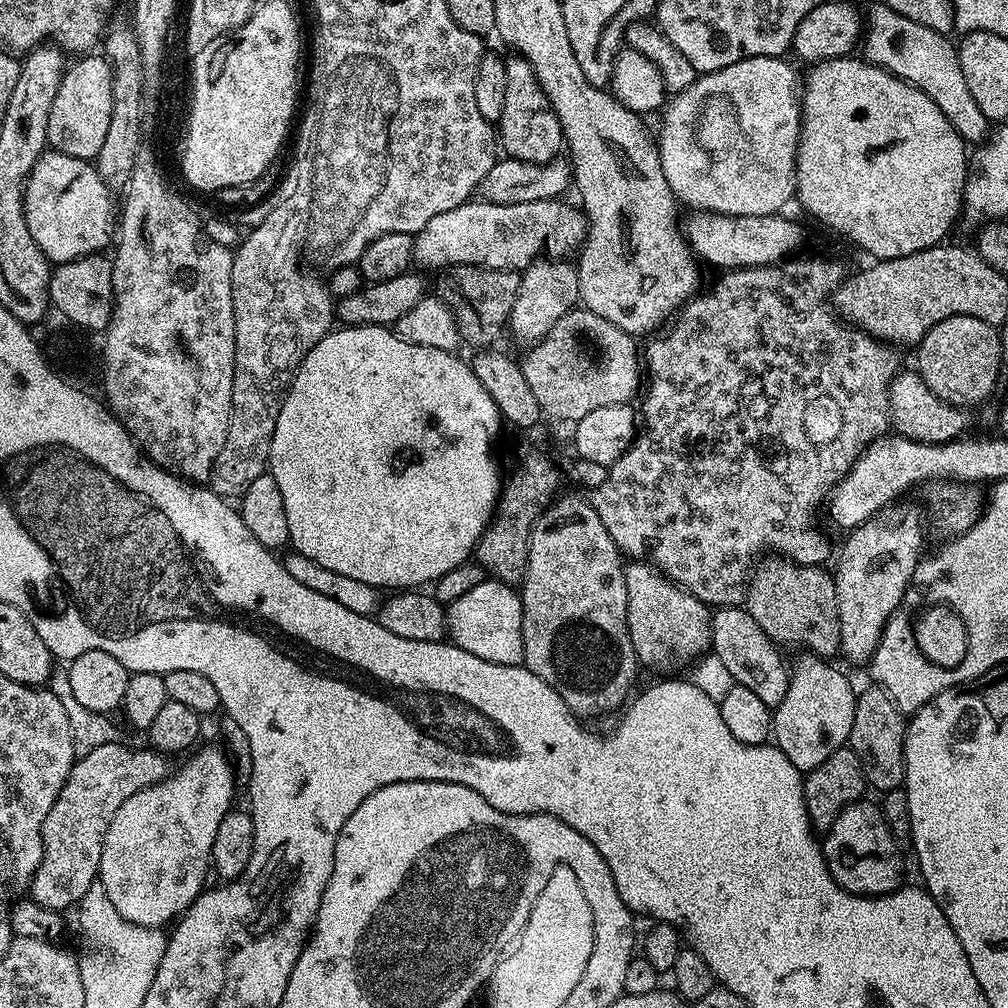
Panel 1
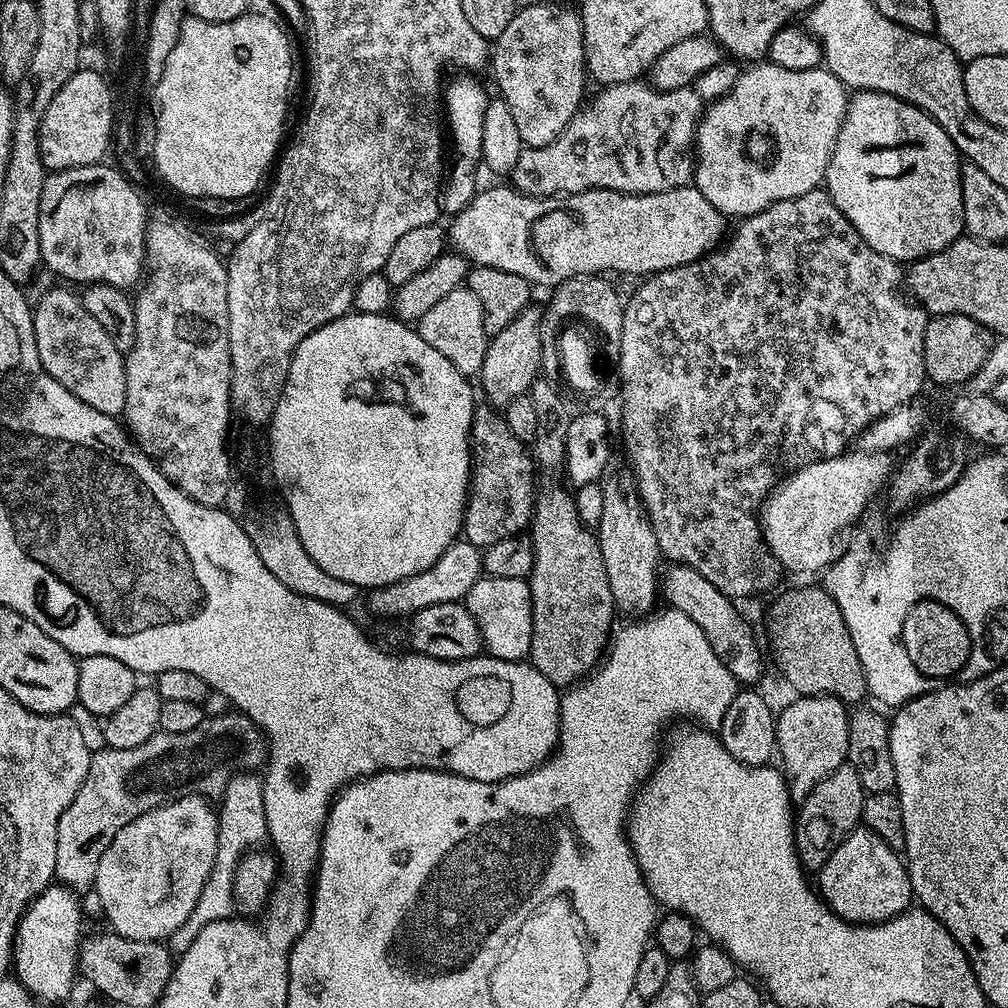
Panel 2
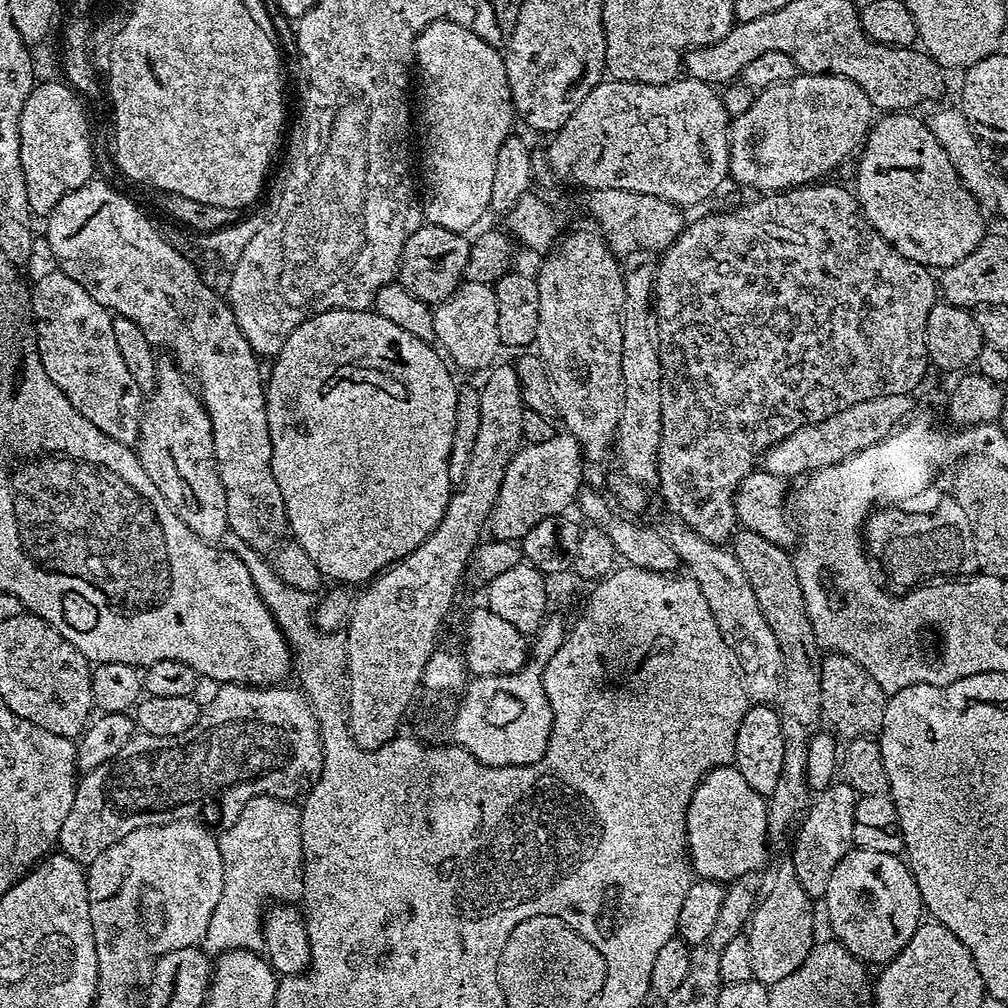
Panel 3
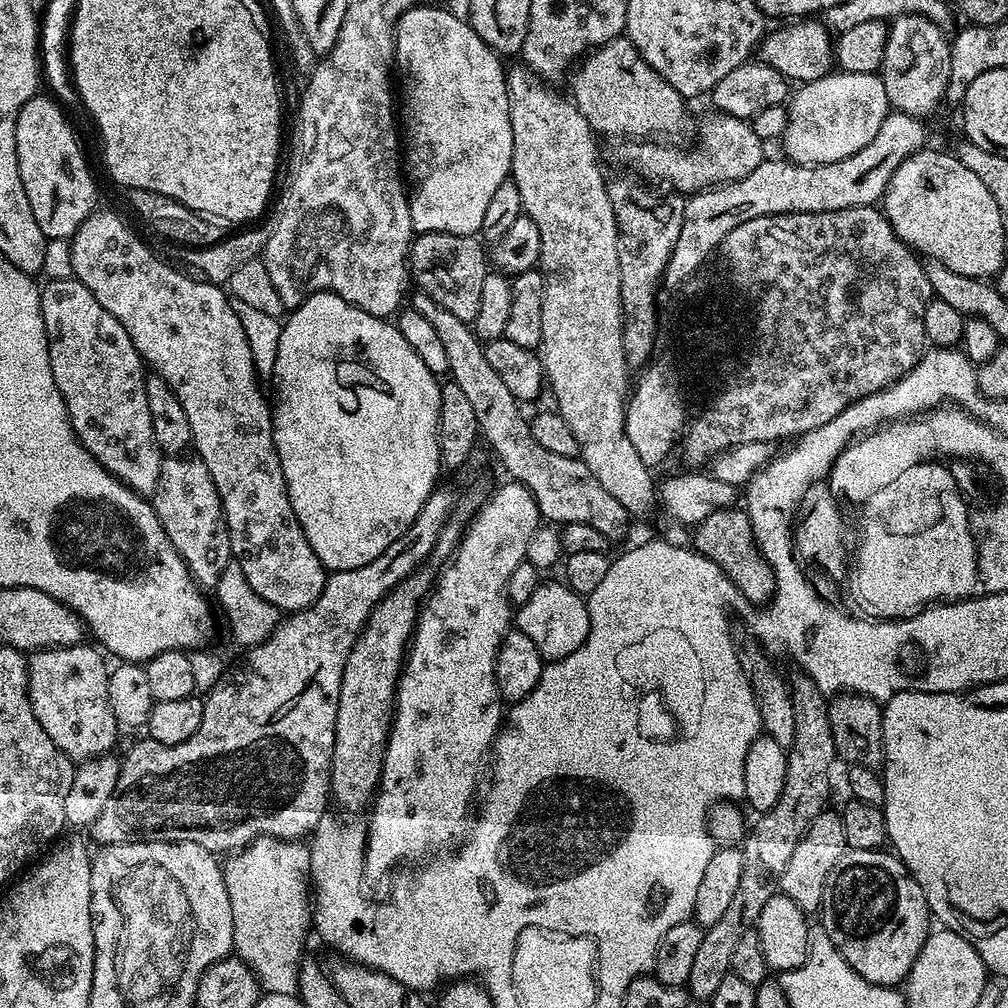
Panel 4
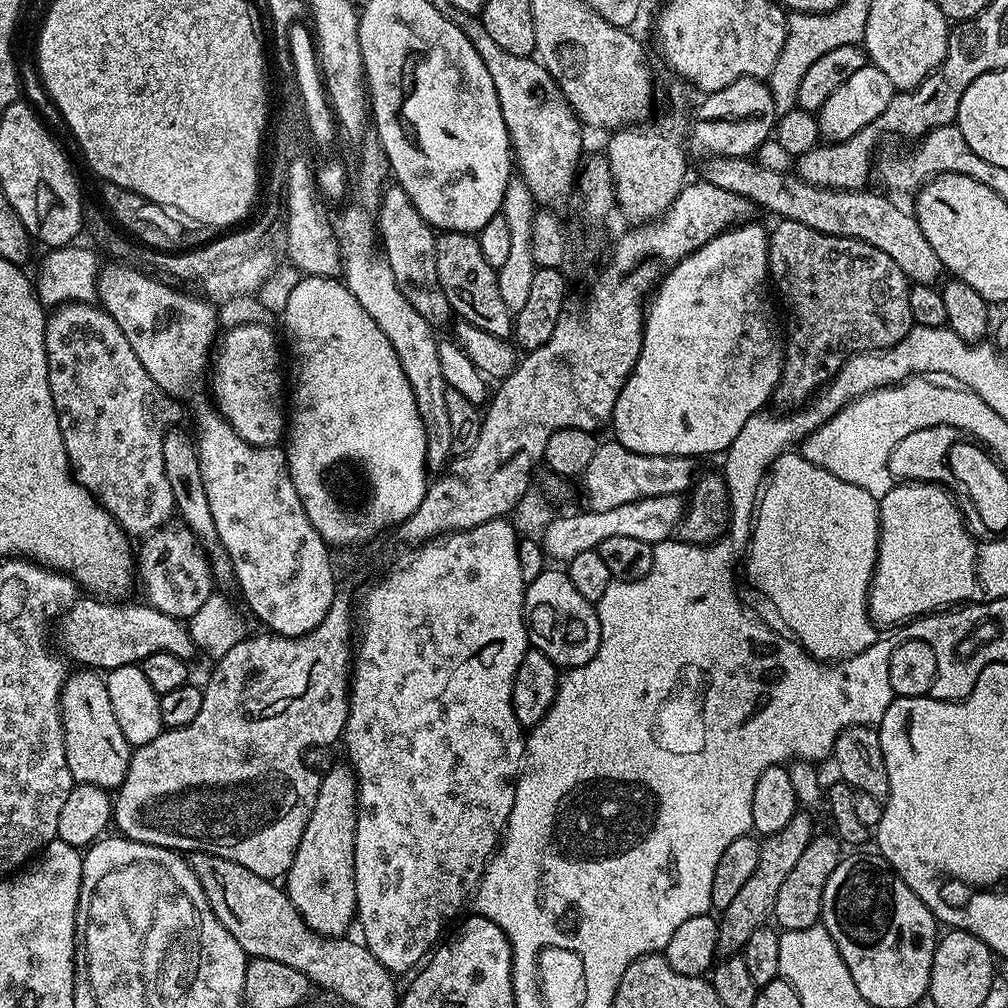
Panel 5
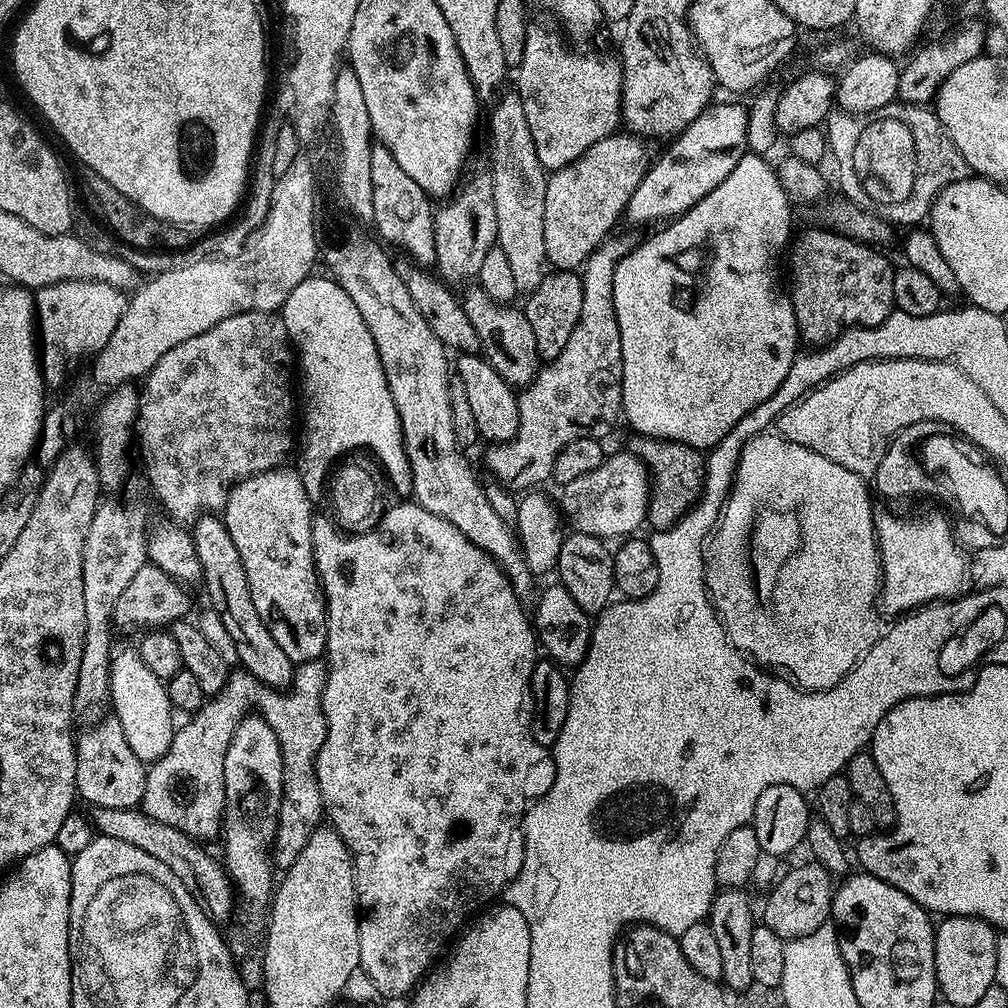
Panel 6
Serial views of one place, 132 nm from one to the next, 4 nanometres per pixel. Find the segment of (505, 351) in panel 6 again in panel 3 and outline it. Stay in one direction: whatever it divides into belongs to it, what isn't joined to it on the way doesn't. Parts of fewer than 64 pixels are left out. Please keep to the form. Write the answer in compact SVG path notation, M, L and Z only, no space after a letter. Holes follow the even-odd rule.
M425 222L406 238L406 246L400 255L398 282L406 286L414 298L422 298L427 304L437 306L449 300L460 288L469 258L470 240L465 233Z

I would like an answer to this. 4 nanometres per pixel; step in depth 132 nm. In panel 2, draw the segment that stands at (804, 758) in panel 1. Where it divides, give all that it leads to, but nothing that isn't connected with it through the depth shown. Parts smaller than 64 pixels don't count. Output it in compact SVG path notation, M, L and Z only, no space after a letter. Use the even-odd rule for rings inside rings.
M833 696L797 697L776 719L778 756L784 764L788 795L799 804L810 790L847 761L849 750L849 711L842 700Z

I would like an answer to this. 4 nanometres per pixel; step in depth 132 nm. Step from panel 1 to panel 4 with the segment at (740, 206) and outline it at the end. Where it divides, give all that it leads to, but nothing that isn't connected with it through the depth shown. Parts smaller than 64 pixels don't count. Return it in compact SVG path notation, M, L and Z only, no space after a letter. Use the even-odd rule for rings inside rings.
M833 70L797 88L787 105L788 125L782 135L783 155L793 164L825 164L858 154L878 134L890 111L886 86L874 72Z

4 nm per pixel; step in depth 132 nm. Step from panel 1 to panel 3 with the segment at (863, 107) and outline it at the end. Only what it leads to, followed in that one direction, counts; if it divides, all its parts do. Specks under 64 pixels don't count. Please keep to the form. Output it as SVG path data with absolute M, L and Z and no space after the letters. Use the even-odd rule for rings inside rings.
M908 110L890 112L881 117L868 129L858 152L860 161L856 164L854 195L861 212L870 226L874 226L874 230L878 230L878 234L882 234L882 238L898 250L898 254L914 262L933 270L943 270L954 266L954 262L962 262L962 258L973 252L986 235L985 213L980 203L964 189L954 166L950 166L950 158L946 158L946 150L938 146L938 138L934 138L921 117L919 120Z

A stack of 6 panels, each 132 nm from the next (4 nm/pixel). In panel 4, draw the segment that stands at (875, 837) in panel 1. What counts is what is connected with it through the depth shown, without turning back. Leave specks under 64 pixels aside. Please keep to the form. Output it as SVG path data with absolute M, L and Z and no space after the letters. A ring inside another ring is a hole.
M849 850L845 852L842 858L838 858L834 870L830 870L830 878L826 878L826 886L824 887L820 911L818 913L818 923L826 930L826 934L830 934L830 942L834 942L834 946L838 946L842 958L846 958L846 962L850 962L850 966L854 966L854 970L858 974L862 974L862 978L866 978L868 984L881 984L890 988L903 985L907 981L908 971L914 966L914 958L918 958L918 954L928 937L930 931L928 920L930 921L930 913L926 898L922 894L922 886L918 886L918 882L908 873L908 867L900 861L899 856L893 854L891 851Z

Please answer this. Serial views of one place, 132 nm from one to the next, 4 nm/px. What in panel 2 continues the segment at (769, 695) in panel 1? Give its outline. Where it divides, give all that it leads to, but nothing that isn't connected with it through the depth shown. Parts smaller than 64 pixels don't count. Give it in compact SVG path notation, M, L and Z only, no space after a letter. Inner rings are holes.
M669 563L662 572L662 596L664 596L671 607L677 608L682 614L694 618L698 622L702 632L714 646L714 654L722 658L726 670L741 685L752 686L760 676L760 671L764 668L764 660L760 657L760 648L756 645L756 640L752 637L752 632L748 629L746 621L740 617L740 612L735 608L733 601L718 586L713 586L711 582L706 582L702 574L685 564Z

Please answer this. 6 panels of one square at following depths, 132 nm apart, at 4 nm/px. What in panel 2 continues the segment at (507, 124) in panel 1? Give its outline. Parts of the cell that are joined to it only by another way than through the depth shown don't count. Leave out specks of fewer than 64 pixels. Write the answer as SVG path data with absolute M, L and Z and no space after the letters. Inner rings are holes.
M528 4L517 7L514 18L510 18L506 30L502 30L502 34L498 34L496 40L490 44L490 73L496 79L496 84L500 87L499 95L506 102L506 106L510 106L510 114L514 114L514 123L518 126L518 134L522 138L525 146L537 148L538 146L546 146L550 142L554 142L554 138L558 138L558 134L562 134L562 130L566 130L566 126L580 111L585 103L584 98L584 80L586 81L586 69L584 66L584 35L582 34L582 22L580 21L580 13L575 7L563 8L560 4Z

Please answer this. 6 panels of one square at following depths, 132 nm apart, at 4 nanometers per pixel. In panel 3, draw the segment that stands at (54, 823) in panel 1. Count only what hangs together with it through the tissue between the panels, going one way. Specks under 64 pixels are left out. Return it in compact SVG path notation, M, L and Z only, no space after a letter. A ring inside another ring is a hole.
M221 684L218 690L218 698L214 702L210 702L201 711L200 727L191 736L183 736L182 738L154 738L153 736L141 735L135 741L134 747L127 754L113 760L111 764L103 764L101 768L96 768L95 771L87 773L79 781L74 806L70 810L70 814L66 814L66 822L62 824L58 841L59 851L63 855L69 856L74 862L81 864L81 866L87 866L93 864L98 858L98 854L102 854L110 846L114 846L114 842L126 838L126 834L130 834L134 830L142 830L150 826L169 824L170 822L178 822L179 820L194 820L203 824L209 830L225 830L234 827L235 823L238 822L239 815L242 814L243 807L255 796L268 795L273 796L275 799L287 801L295 801L297 798L303 797L312 789L312 784L315 783L322 770L324 745L320 742L320 723L316 721L316 713L312 711L312 706L307 695L299 687L296 687L297 689L284 687L288 686Z

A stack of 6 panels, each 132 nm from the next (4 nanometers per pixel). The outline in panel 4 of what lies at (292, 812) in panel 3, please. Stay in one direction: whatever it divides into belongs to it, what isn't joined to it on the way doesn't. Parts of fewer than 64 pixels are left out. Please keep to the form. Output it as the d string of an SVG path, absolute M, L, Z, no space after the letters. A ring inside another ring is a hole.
M263 836L223 863L234 922L233 951L246 962L265 993L295 995L304 940L312 930L312 887L309 847L301 841Z

